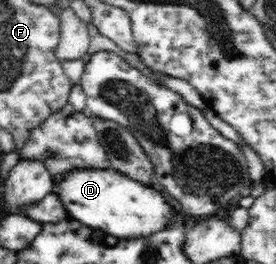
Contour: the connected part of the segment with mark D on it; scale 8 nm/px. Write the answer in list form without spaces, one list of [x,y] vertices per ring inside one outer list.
[[[73,167],[52,185],[69,217],[89,229],[103,230],[109,240],[149,237],[153,232],[161,231],[161,227],[173,223],[173,206],[163,192],[113,168]]]

